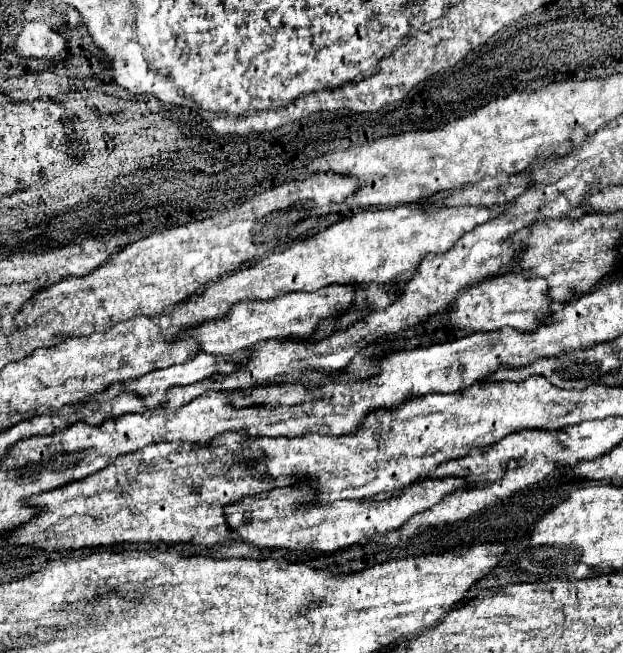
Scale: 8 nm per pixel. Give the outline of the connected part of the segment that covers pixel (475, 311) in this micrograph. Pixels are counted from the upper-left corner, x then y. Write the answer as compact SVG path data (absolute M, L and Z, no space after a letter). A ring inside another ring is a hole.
M502 274L486 278L480 284L470 286L460 294L456 306L450 310L448 318L452 328L458 330L476 330L490 332L500 328L516 328L522 332L534 332L546 318L550 318L550 304L554 300L548 298L548 284L544 278L524 278L522 274Z

